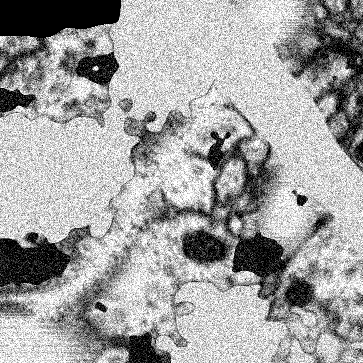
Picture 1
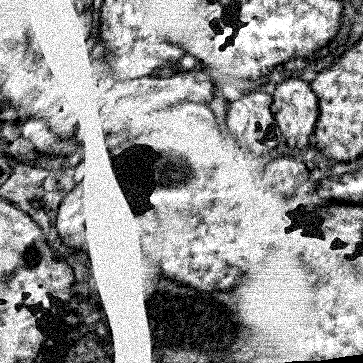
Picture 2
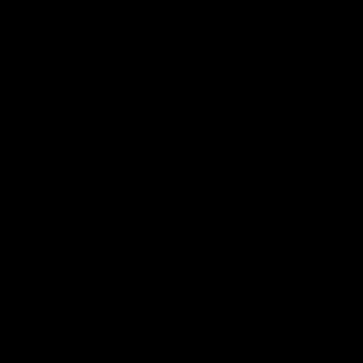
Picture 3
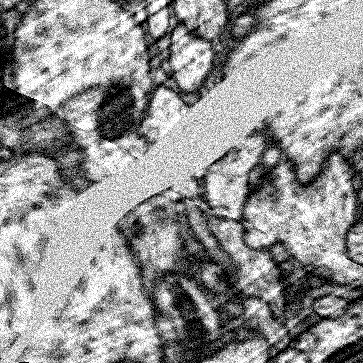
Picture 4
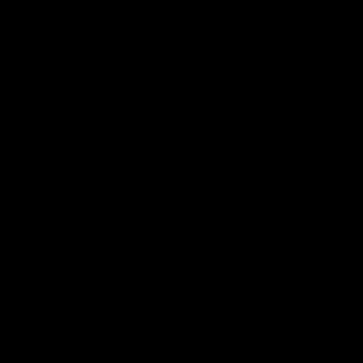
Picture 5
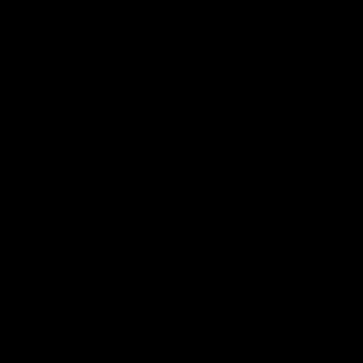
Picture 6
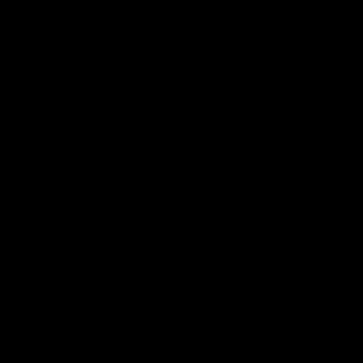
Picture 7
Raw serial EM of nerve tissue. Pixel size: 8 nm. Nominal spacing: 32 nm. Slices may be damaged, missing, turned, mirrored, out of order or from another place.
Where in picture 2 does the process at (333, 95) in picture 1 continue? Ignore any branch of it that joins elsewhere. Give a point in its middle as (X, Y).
(187, 208)

